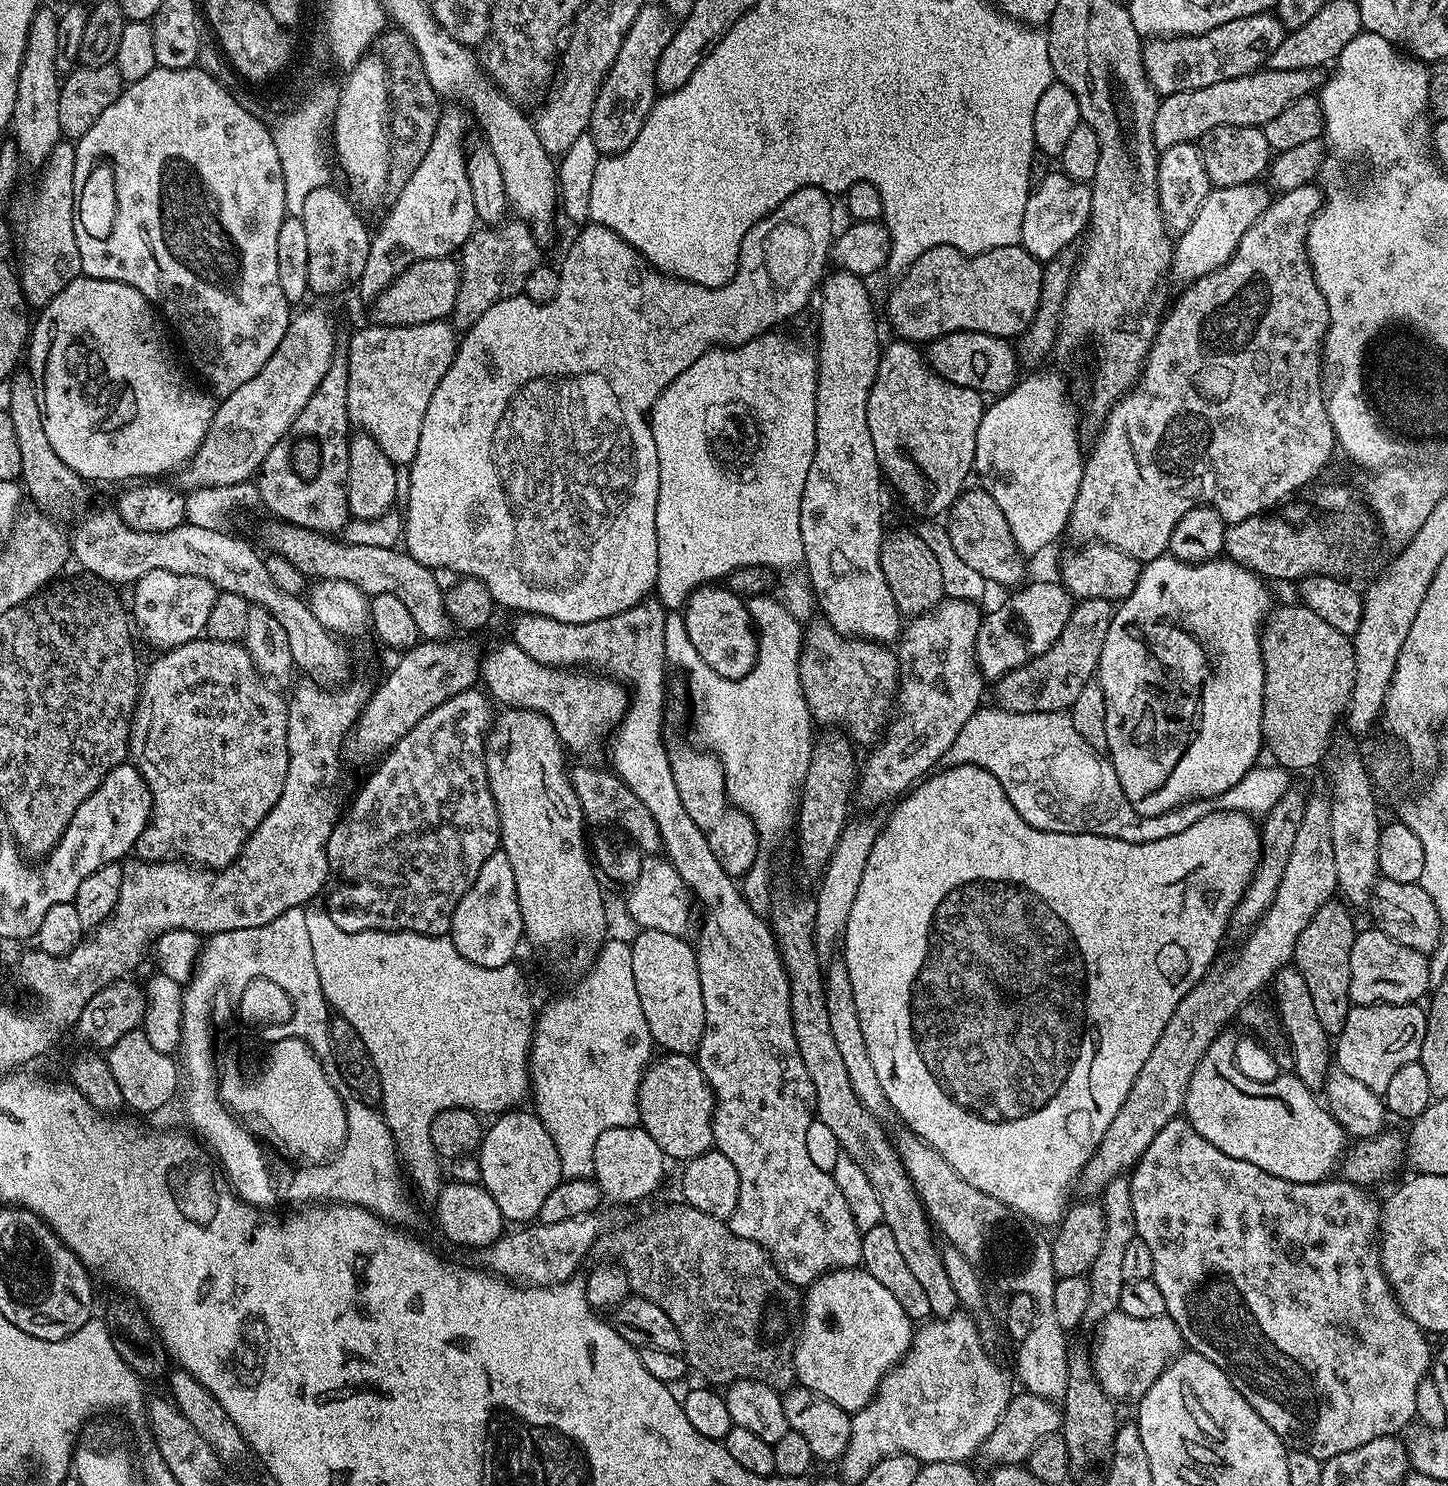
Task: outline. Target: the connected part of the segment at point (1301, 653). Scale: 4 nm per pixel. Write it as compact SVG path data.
M1303 603L1273 607L1260 628L1264 663L1264 705L1260 735L1281 769L1295 774L1327 757L1336 715L1345 711L1354 686L1356 655L1350 637L1334 630Z

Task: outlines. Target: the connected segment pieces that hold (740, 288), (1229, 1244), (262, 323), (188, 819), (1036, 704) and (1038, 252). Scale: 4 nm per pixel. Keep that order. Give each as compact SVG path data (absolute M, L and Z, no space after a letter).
M804 188L792 195L768 215L761 218L746 234L741 242L740 261L736 264L736 273L734 278L728 283L723 284L720 288L707 288L701 284L695 284L689 280L682 280L678 276L659 271L652 267L631 244L628 244L613 232L611 228L606 228L602 224L589 223L587 226L581 227L580 232L576 236L576 241L568 248L568 253L564 256L564 261L558 264L560 273L560 289L558 294L545 304L534 302L526 295L504 296L494 306L490 306L490 310L486 310L486 314L482 314L482 318L478 318L478 322L473 328L467 329L463 333L462 339L459 341L456 356L452 359L450 370L446 370L446 374L442 378L442 382L438 382L438 390L434 390L434 398L430 398L430 406L426 406L426 418L422 418L422 434L418 438L418 450L414 454L408 476L408 513L404 516L404 536L402 532L402 544L408 555L413 556L418 562L422 562L427 568L433 570L441 570L440 568L449 568L452 572L460 572L461 577L480 580L486 590L490 590L493 601L497 605L500 604L504 608L517 608L515 611L520 614L535 614L538 616L549 616L558 622L566 622L567 624L581 624L582 622L594 622L602 618L610 618L614 614L622 614L622 610L630 610L635 604L640 604L643 600L649 599L653 595L655 589L655 579L658 578L658 538L655 534L655 510L657 506L659 474L657 468L657 449L654 446L654 440L651 438L651 426L646 417L652 410L652 406L656 399L662 394L662 390L666 390L666 386L670 386L670 382L674 382L674 378L678 378L678 374L682 374L682 370L686 370L690 366L694 366L694 362L698 362L698 358L702 358L702 354L706 354L717 346L735 346L744 344L747 340L752 340L756 336L762 336L773 331L775 324L780 324L783 320L788 320L791 316L796 316L808 304L808 299L813 299L814 293L817 291L818 285L821 283L824 262L829 259L829 249L832 247L834 239L834 231L832 232L832 204L828 193L818 188Z
M1177 1118L1166 1122L1166 1126L1154 1134L1154 1142L1146 1146L1142 1158L1131 1169L1128 1180L1134 1210L1137 1214L1152 1212L1152 1232L1143 1233L1142 1236L1150 1249L1150 1258L1154 1258L1151 1280L1158 1290L1162 1290L1162 1298L1166 1298L1166 1315L1178 1326L1183 1343L1191 1351L1202 1354L1202 1358L1210 1358L1214 1366L1235 1378L1242 1398L1254 1406L1256 1413L1277 1432L1281 1440L1293 1440L1296 1443L1293 1445L1316 1456L1321 1462L1338 1454L1346 1454L1346 1450L1366 1446L1366 1442L1374 1442L1374 1438L1396 1436L1400 1431L1403 1433L1413 1423L1416 1395L1420 1392L1424 1375L1430 1372L1429 1337L1400 1309L1400 1303L1384 1277L1384 1267L1380 1265L1378 1204L1364 1193L1367 1191L1361 1185L1341 1178L1332 1179L1325 1179L1319 1184L1286 1182L1286 1178L1266 1174L1266 1170L1250 1166L1250 1162L1222 1154L1218 1146L1206 1142L1206 1138L1194 1130L1188 1119Z
M157 66L146 74L146 78L131 81L119 98L98 114L98 122L94 122L94 126L90 126L90 130L86 130L86 134L74 144L74 234L78 242L81 273L99 280L117 280L134 286L134 290L142 293L148 303L158 309L159 315L172 323L193 366L216 387L215 395L220 398L229 396L234 389L242 386L242 382L250 382L250 378L266 366L274 350L278 350L278 342L282 342L290 319L290 301L278 286L278 230L286 219L284 183L278 152L274 150L274 138L269 125L264 125L264 122L261 117L242 110L231 94L199 66L178 70Z
M197 638L180 644L177 648L167 649L157 656L160 657L149 666L148 673L145 676L143 673L136 698L136 711L132 713L131 718L132 730L128 734L131 763L135 764L136 769L142 774L148 793L152 796L152 811L148 817L148 826L142 830L134 852L141 860L158 860L175 854L177 857L187 858L197 865L207 866L213 870L224 868L240 855L245 842L252 836L252 831L259 826L262 818L266 818L266 814L270 814L274 802L278 802L282 794L288 769L288 706L285 697L280 697L268 685L271 683L261 676L243 643L235 640L222 642Z
M1080 600L1072 609L1070 622L1062 626L1062 634L1058 634L1050 650L995 681L995 703L1005 712L1062 712L1071 709L1082 686L1093 683L1097 675L1102 642L1106 642L1106 630L1110 630L1113 611L1111 600Z
M1054 170L1028 197L1026 211L1023 214L1021 247L1041 262L1057 259L1070 243L1087 229L1092 215L1092 190L1087 183L1069 180L1063 171Z

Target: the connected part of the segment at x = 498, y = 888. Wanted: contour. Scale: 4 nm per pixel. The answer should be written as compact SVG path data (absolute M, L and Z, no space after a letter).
M497 850L482 862L478 878L466 890L452 915L450 939L452 945L474 966L497 968L513 963L516 947L524 936L524 923L518 910L518 898L514 886L514 870L510 867L510 858L503 850Z

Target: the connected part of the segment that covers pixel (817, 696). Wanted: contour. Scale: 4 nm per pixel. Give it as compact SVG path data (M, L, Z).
M823 618L817 620L817 624L803 629L800 649L800 685L806 698L808 713L817 725L843 726L857 745L868 743L871 745L881 735L898 696L897 657L884 649L887 647L883 643L865 638L846 638L840 632L836 632L827 620Z

